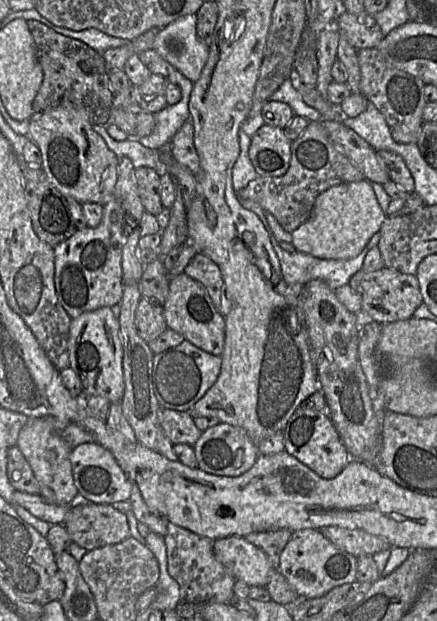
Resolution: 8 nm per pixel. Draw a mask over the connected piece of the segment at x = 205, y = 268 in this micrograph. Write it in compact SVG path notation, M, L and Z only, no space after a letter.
M197 251L183 273L205 287L215 308L222 313L221 298L224 293L224 282L218 265L205 254Z

